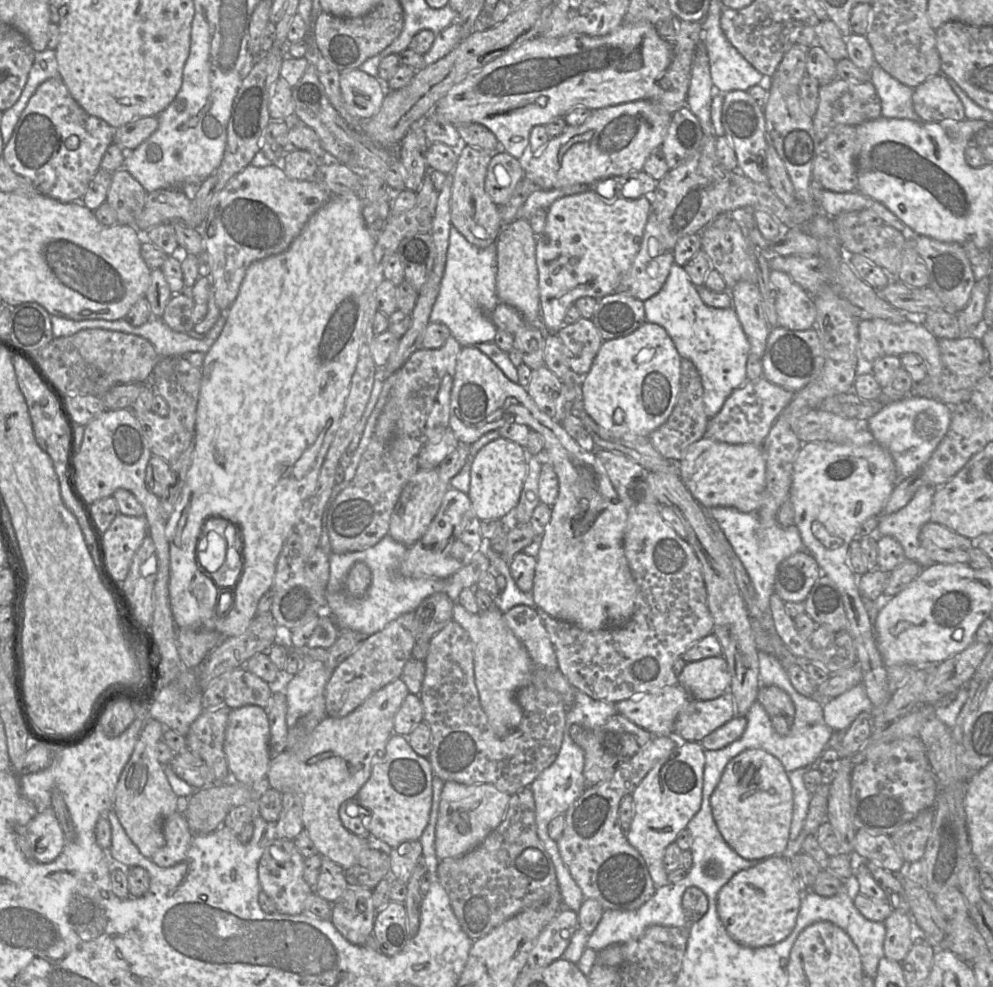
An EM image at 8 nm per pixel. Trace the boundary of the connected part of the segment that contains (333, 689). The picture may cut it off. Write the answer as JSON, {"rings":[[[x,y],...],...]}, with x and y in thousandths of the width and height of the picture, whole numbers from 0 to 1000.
{"rings":[[[418,620],[405,622],[382,640],[370,644],[334,681],[327,698],[329,725],[347,726],[362,716],[374,703],[403,687],[408,672],[415,666],[419,651]]]}

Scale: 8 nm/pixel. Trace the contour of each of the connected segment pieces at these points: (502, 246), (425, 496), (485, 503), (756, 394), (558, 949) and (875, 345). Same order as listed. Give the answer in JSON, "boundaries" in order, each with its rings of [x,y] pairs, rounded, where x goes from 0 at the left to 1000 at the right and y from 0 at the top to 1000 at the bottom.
{"boundaries":[[[[519,221],[515,226],[507,228],[499,244],[501,300],[504,306],[522,314],[532,327],[541,326],[544,319],[540,243],[541,239],[536,233],[534,224],[528,221]]],[[[422,475],[406,494],[394,522],[391,541],[410,555],[418,551],[430,538],[436,525],[441,519],[446,504],[453,490],[447,488],[440,475]]],[[[503,443],[488,452],[474,465],[474,485],[471,504],[483,527],[511,527],[522,512],[532,478],[530,455],[520,448]]],[[[766,382],[753,385],[741,394],[729,407],[726,415],[714,424],[711,442],[720,447],[732,450],[760,450],[767,452],[775,436],[788,418],[797,408],[800,397],[794,396]]],[[[567,919],[543,946],[532,969],[531,979],[549,981],[559,973],[566,971],[576,947],[582,940],[581,925]]],[[[917,322],[917,325],[907,328],[899,328],[888,323],[865,324],[864,341],[864,364],[868,362],[876,369],[891,361],[906,363],[912,358],[919,358],[925,361],[933,370],[934,384],[932,387],[943,388],[953,378],[948,365],[945,343],[924,322]]]]}

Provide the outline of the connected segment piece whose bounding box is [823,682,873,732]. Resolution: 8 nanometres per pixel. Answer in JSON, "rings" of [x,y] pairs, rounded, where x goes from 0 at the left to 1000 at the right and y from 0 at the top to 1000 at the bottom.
{"rings":[[[869,691],[842,707],[829,710],[830,729],[839,742],[852,741],[867,721],[878,721],[878,718]]]}

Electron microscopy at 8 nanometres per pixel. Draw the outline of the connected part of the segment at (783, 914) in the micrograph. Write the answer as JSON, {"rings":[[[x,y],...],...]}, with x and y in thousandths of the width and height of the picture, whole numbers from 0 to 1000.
{"rings":[[[779,866],[742,883],[723,905],[722,923],[732,945],[744,956],[764,960],[789,953],[799,943],[809,905],[796,881],[796,870]]]}

